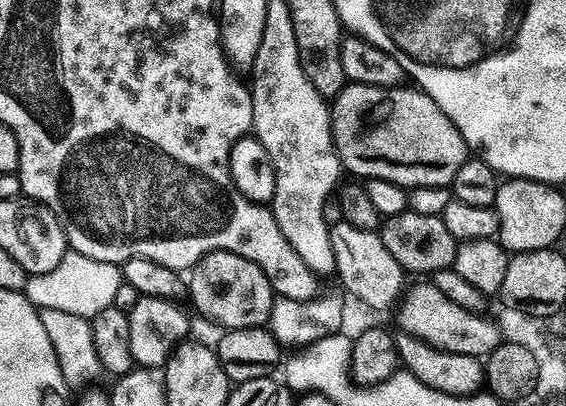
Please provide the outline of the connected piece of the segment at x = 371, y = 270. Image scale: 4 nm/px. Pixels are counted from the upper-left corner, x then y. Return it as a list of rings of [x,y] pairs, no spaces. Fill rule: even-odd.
[[[345,222],[332,224],[329,228],[331,249],[335,253],[337,266],[336,278],[341,278],[341,283],[362,303],[373,311],[385,311],[393,302],[402,298],[406,290],[407,273],[391,257],[387,245],[383,245],[380,234],[376,230],[357,229]]]

